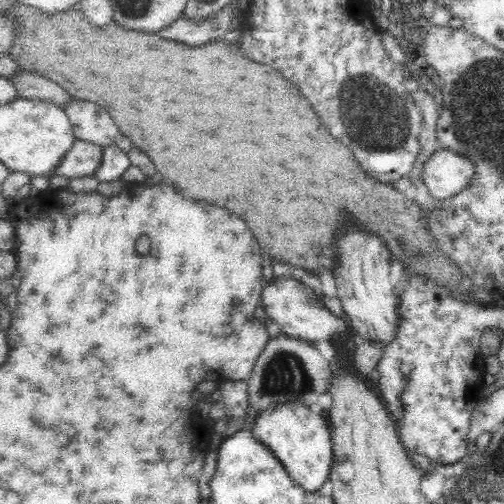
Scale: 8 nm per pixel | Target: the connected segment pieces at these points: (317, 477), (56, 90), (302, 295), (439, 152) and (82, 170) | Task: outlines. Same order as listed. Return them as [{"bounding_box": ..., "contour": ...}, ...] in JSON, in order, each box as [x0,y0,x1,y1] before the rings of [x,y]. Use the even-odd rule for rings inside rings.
[{"bounding_box":[248,402,332,496],"contour":[[[278,402],[262,412],[253,414],[248,427],[260,442],[264,443],[284,465],[291,479],[299,484],[309,496],[328,481],[332,464],[332,443],[330,429],[322,418],[320,410],[301,402]]]},{"bounding_box":[6,71,71,109],"contour":[[[20,71],[6,79],[12,81],[18,99],[38,99],[50,102],[61,109],[71,99],[60,85],[34,72]]]},{"bounding_box":[260,279,350,342],"contour":[[[296,279],[278,284],[280,280],[266,282],[261,292],[260,306],[266,311],[266,318],[278,324],[282,333],[292,338],[303,338],[308,342],[329,340],[342,342],[350,336],[348,322],[333,316],[320,301],[318,294],[311,287],[305,286]]]},{"bounding_box":[422,148,474,202],"contour":[[[438,148],[423,164],[422,183],[432,198],[440,202],[459,194],[474,172],[474,165],[464,155]]]},{"bounding_box":[52,140,102,180],"contour":[[[74,140],[52,176],[63,176],[70,180],[94,175],[97,166],[100,166],[102,150],[96,143]]]}]

